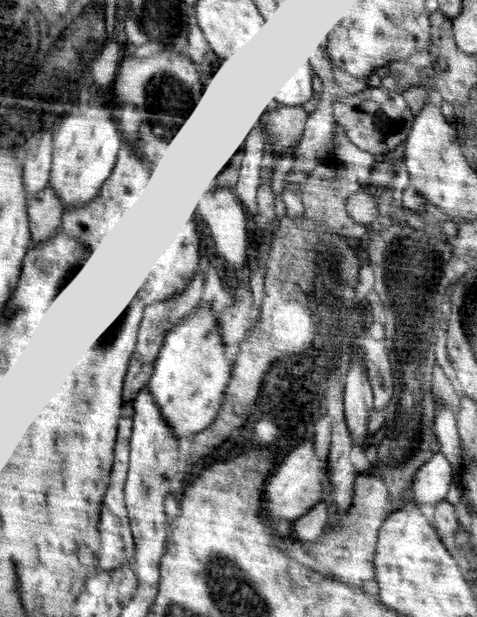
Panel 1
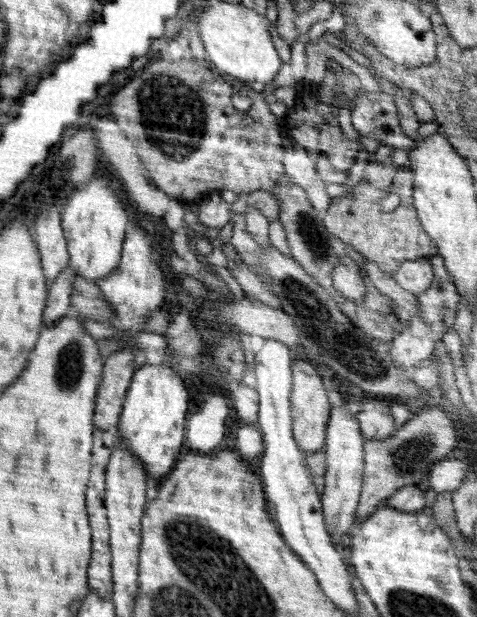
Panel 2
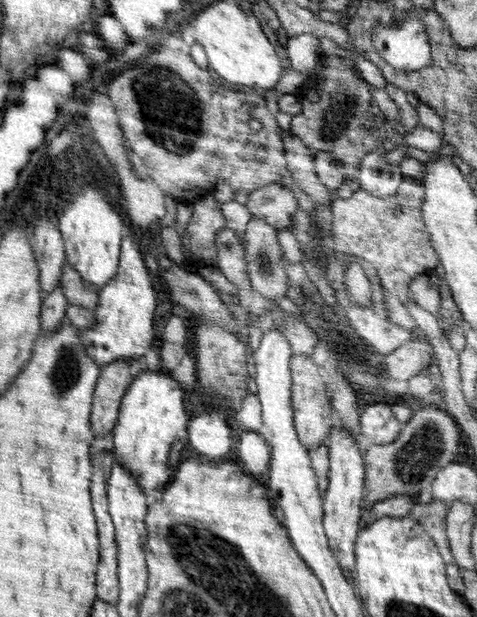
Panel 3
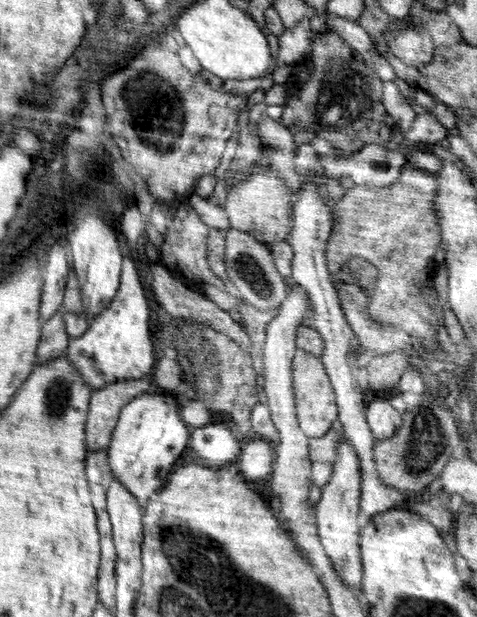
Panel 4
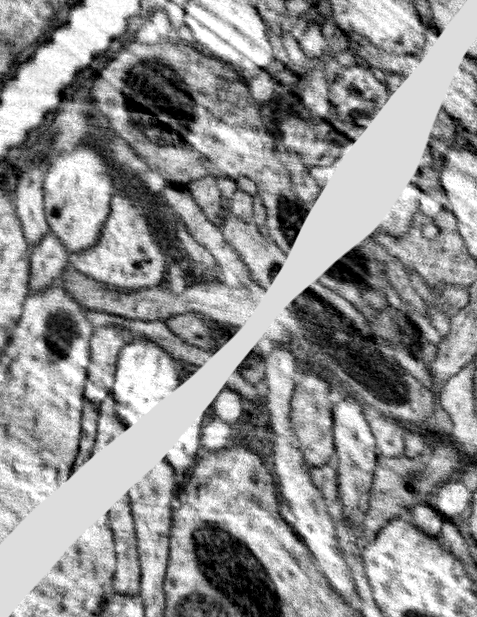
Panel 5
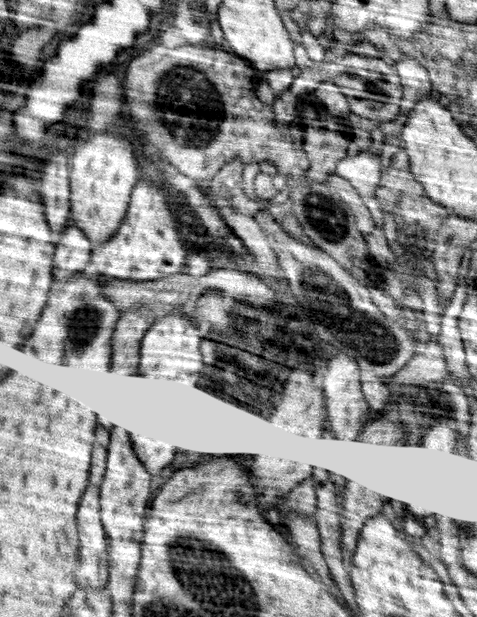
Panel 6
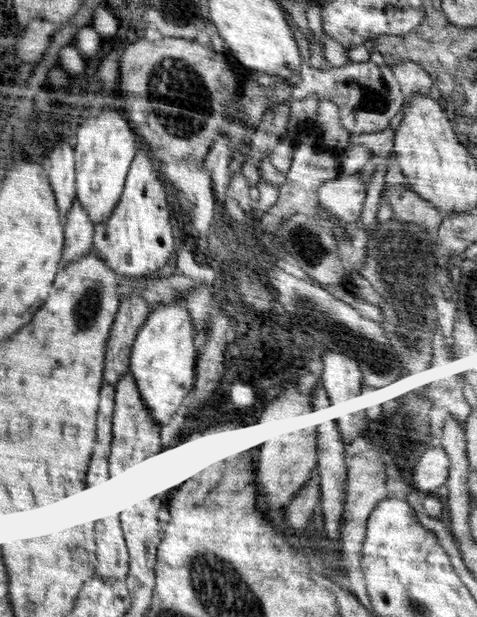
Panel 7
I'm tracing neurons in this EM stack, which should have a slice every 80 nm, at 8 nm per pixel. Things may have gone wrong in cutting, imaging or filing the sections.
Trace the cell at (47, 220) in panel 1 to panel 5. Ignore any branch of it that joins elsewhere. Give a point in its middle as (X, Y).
(50, 256)

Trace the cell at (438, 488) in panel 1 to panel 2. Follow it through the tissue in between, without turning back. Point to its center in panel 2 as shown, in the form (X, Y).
(447, 476)

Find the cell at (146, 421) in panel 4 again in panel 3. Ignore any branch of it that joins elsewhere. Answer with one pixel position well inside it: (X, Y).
(154, 426)

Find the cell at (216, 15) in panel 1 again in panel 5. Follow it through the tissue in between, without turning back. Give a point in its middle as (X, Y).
(222, 18)

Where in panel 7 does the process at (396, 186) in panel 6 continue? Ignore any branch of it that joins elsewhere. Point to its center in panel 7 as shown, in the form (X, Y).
(408, 206)

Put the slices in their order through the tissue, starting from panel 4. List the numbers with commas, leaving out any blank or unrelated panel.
4, 3, 2, 5, 6, 7, 1

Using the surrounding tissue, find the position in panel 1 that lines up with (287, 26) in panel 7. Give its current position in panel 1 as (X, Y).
(258, 20)

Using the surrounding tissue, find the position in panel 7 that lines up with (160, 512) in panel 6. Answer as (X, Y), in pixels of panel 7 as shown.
(175, 516)

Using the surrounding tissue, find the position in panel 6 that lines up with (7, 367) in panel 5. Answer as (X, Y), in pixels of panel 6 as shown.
(19, 392)

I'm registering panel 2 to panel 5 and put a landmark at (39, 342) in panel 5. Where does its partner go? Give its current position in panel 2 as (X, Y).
(55, 358)

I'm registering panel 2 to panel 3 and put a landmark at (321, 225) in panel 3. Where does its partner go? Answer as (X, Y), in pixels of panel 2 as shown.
(315, 222)

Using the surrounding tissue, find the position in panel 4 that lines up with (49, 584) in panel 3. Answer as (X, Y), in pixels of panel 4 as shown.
(55, 575)

